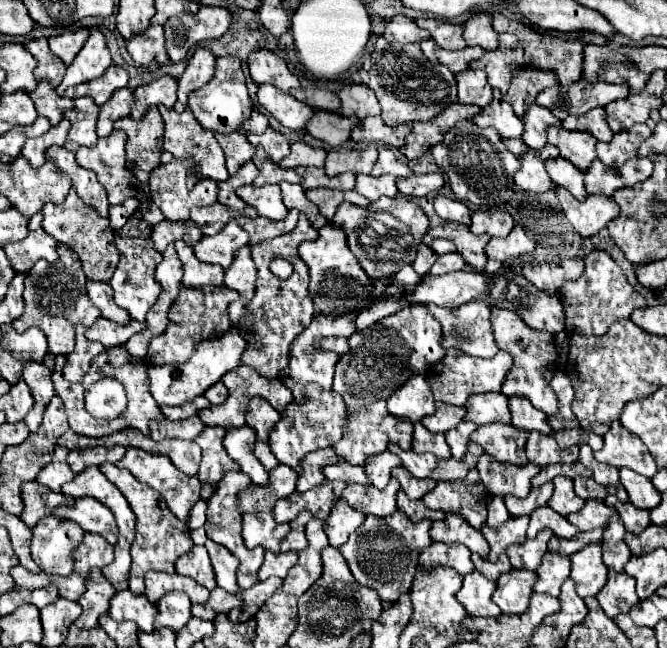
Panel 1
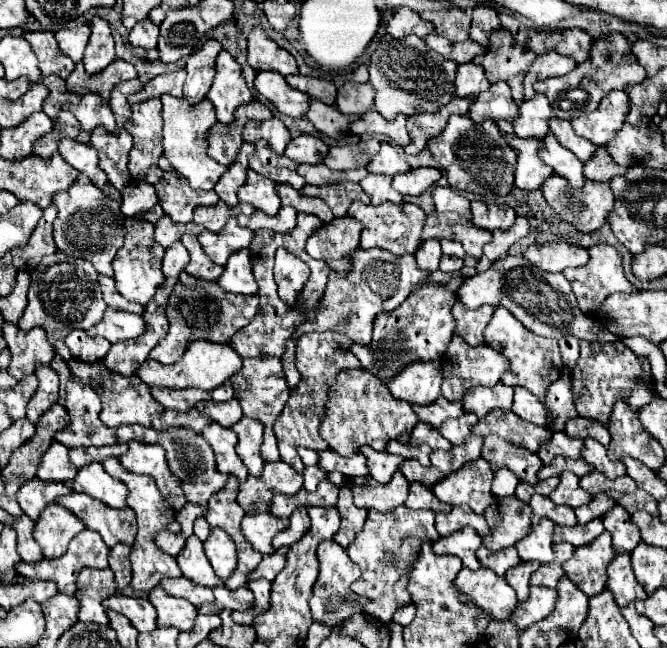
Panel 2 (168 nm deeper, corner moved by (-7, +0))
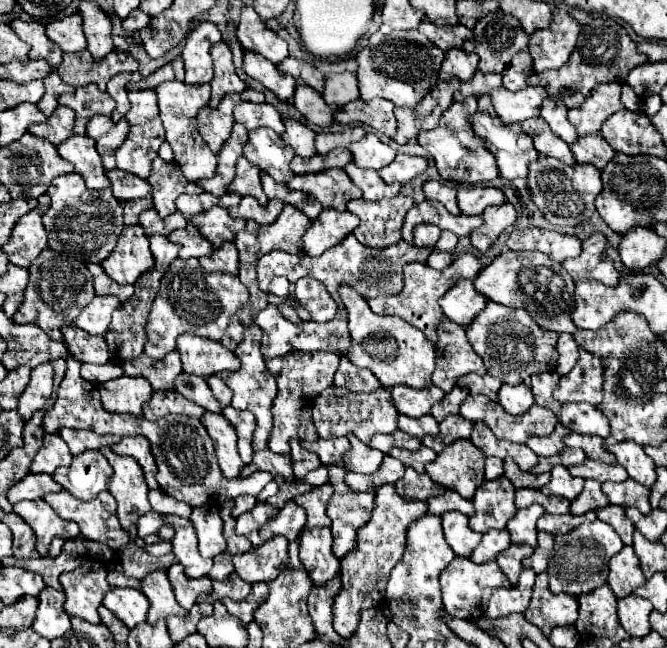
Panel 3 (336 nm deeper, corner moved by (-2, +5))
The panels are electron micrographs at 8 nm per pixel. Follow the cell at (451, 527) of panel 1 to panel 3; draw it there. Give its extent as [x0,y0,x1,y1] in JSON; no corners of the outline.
[427,490,475,516]

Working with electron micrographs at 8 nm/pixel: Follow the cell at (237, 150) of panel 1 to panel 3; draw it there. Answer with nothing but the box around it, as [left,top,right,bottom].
[197,90,263,154]

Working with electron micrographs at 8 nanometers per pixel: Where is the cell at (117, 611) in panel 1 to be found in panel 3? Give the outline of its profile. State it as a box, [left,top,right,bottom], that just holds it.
[103,588,149,628]

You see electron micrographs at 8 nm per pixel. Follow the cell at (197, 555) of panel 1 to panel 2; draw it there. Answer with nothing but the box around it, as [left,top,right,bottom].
[176,535,222,587]

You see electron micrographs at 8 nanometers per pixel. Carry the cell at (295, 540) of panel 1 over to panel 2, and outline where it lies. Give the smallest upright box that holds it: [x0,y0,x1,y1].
[272,507,310,549]

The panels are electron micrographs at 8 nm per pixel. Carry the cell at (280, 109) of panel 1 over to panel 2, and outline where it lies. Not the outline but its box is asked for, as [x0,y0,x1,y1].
[254,71,310,119]

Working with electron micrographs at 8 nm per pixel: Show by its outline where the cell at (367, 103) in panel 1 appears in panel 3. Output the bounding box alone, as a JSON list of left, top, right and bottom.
[323,72,359,106]

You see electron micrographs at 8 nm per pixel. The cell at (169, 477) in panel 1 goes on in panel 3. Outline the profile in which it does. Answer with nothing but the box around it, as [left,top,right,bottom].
[111,436,159,490]

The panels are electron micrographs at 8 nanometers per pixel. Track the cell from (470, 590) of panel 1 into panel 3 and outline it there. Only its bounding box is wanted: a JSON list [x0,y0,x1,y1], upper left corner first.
[441,556,511,620]

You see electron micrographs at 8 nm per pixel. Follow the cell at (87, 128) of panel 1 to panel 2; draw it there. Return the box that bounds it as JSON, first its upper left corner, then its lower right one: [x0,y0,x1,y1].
[74,93,116,131]

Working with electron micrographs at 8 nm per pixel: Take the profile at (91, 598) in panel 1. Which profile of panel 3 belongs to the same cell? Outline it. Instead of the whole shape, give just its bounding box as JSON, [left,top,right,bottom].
[59,560,107,624]

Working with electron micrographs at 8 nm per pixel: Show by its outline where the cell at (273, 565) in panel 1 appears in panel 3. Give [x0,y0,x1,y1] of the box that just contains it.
[233,538,287,584]

